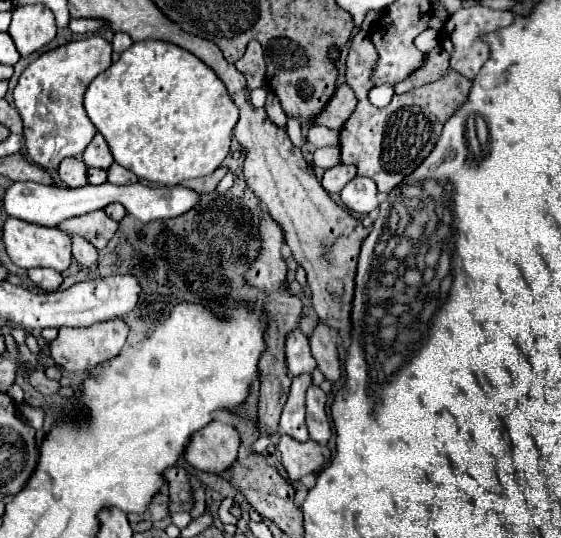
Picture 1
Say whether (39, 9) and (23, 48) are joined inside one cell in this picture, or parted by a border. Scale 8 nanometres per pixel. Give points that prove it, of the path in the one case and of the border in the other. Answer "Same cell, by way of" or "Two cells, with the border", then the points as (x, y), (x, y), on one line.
Same cell, by way of (21, 39)

